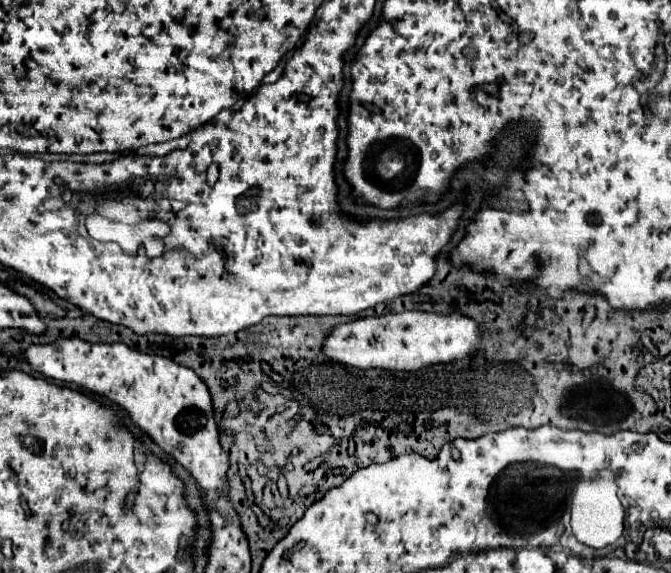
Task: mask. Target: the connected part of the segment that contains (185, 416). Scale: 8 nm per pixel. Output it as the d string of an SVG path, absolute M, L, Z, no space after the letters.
M59 337L55 343L29 345L19 353L19 359L49 379L81 385L125 409L131 421L147 433L155 445L191 473L203 499L215 499L215 489L227 489L225 473L229 463L227 453L219 445L211 397L207 385L191 369L167 357L133 351L125 343L103 345L79 337Z

